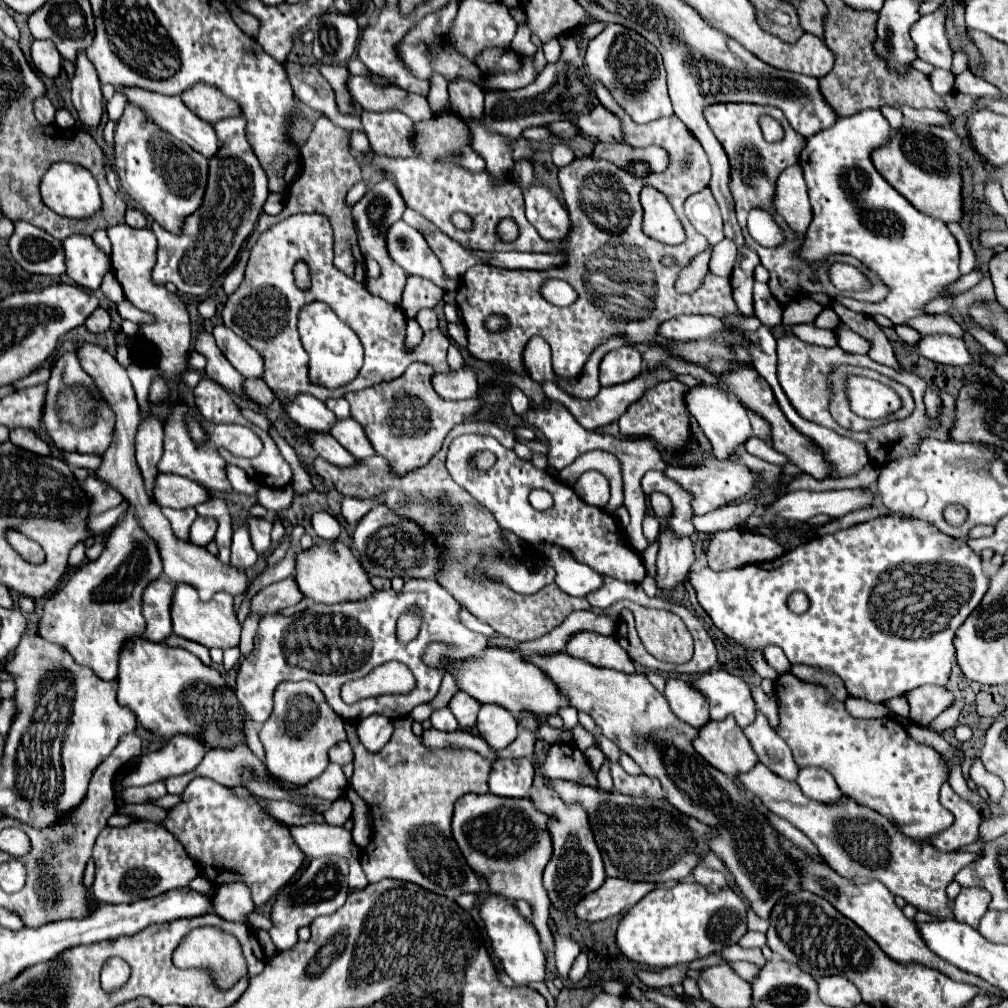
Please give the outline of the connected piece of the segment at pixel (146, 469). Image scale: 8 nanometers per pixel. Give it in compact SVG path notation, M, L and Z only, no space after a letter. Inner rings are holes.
M153 414L141 418L139 432L135 434L135 456L143 472L145 490L151 496L153 480L157 476L157 462L163 456L163 424Z

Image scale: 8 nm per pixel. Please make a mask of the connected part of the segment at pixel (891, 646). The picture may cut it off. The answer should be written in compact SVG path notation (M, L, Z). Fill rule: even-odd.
M897 514L891 516L879 516L875 520L851 526L847 530L839 530L835 534L827 534L827 536L819 536L813 538L801 546L797 546L795 550L785 552L783 556L779 556L779 560L771 560L767 564L749 564L747 568L735 568L735 570L723 570L723 572L715 572L709 566L703 566L701 570L691 570L687 576L689 584L695 588L697 592L697 600L703 606L703 610L711 616L713 624L727 636L733 638L737 644L745 646L747 650L757 650L761 652L765 646L779 646L785 656L789 658L791 664L805 664L829 674L835 674L843 680L847 692L853 698L863 698L869 702L885 702L889 698L895 696L903 696L913 688L919 688L923 684L939 684L945 686L949 676L951 676L951 666L953 666L953 658L955 658L955 646L953 646L953 636L957 632L957 628L967 620L967 616L979 606L983 594L987 592L989 580L983 574L981 568L981 558L979 554L975 554L963 540L955 540L951 536L945 536L943 532L939 532L935 526L921 522L921 520L911 520L911 518L903 518ZM793 592L803 592L809 598L809 610L803 614L795 614L787 608L787 598Z

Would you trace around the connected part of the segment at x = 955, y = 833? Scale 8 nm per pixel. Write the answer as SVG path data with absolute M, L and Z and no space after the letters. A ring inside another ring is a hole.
M945 782L941 786L941 804L953 812L955 822L951 824L951 828L947 828L945 832L937 834L935 840L931 840L933 846L947 846L945 840L949 836L949 844L953 842L953 846L963 846L963 844L971 844L973 840L977 840L979 836L979 824L981 824L981 814L963 798L959 798L951 786Z

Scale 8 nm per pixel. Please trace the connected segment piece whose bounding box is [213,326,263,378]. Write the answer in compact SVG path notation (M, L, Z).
M215 326L213 330L217 348L231 362L231 366L241 372L245 378L261 378L263 376L263 358L255 352L241 336L237 336L227 326Z

